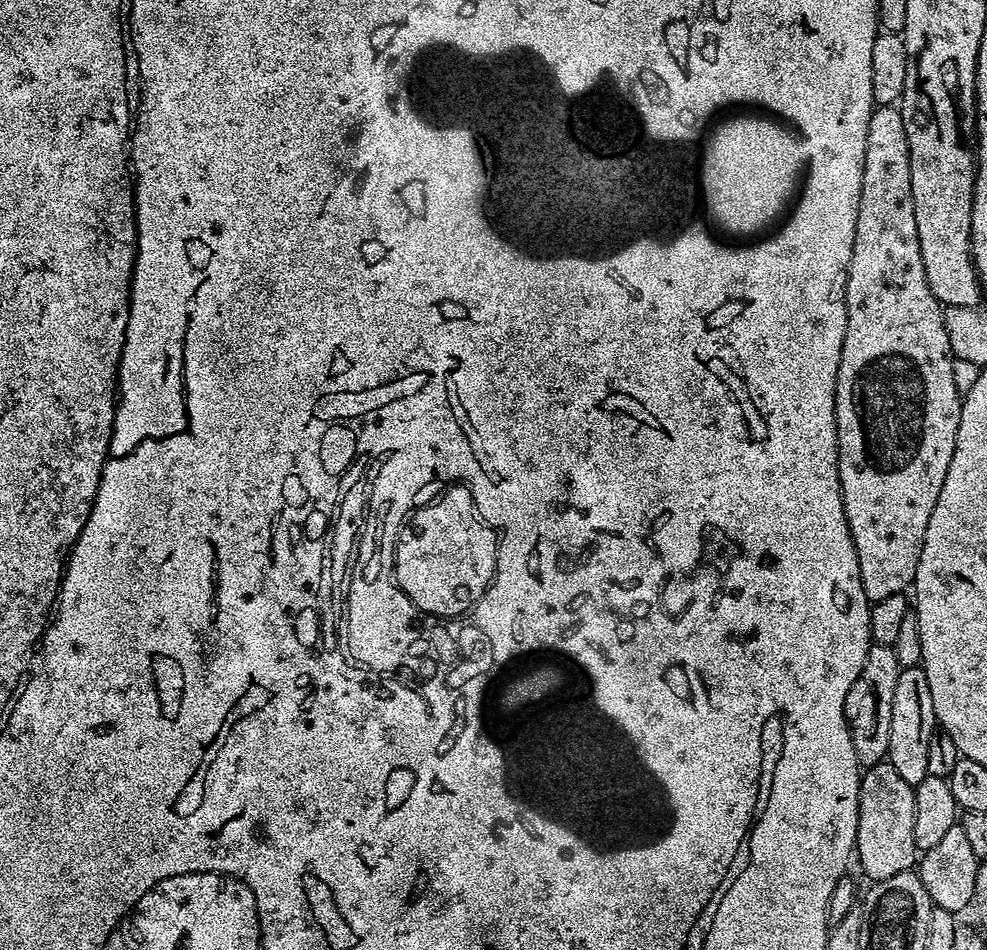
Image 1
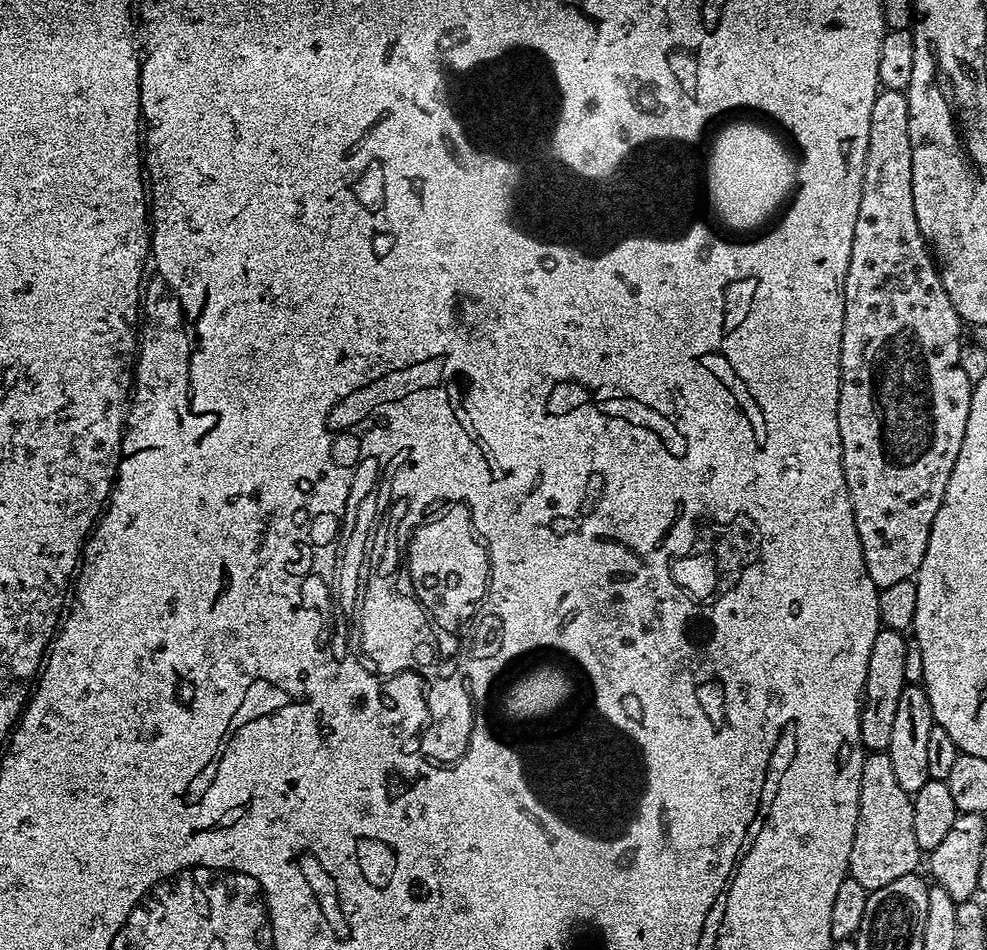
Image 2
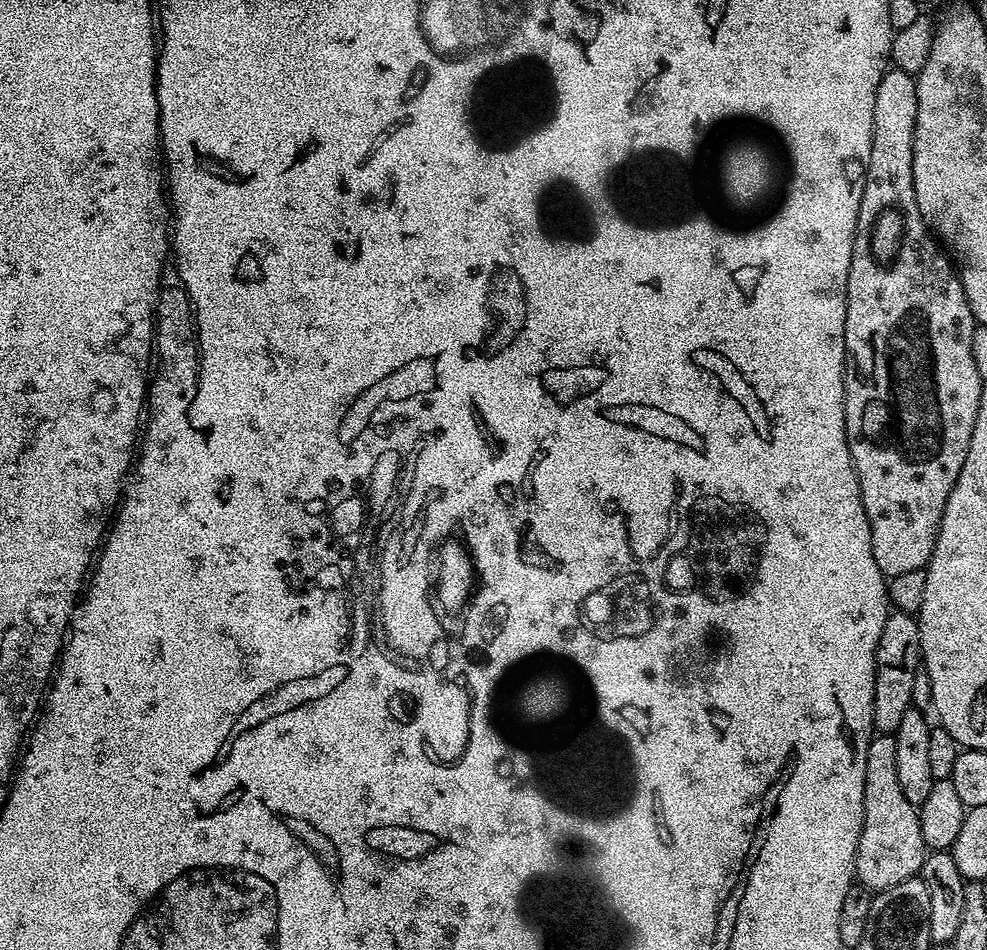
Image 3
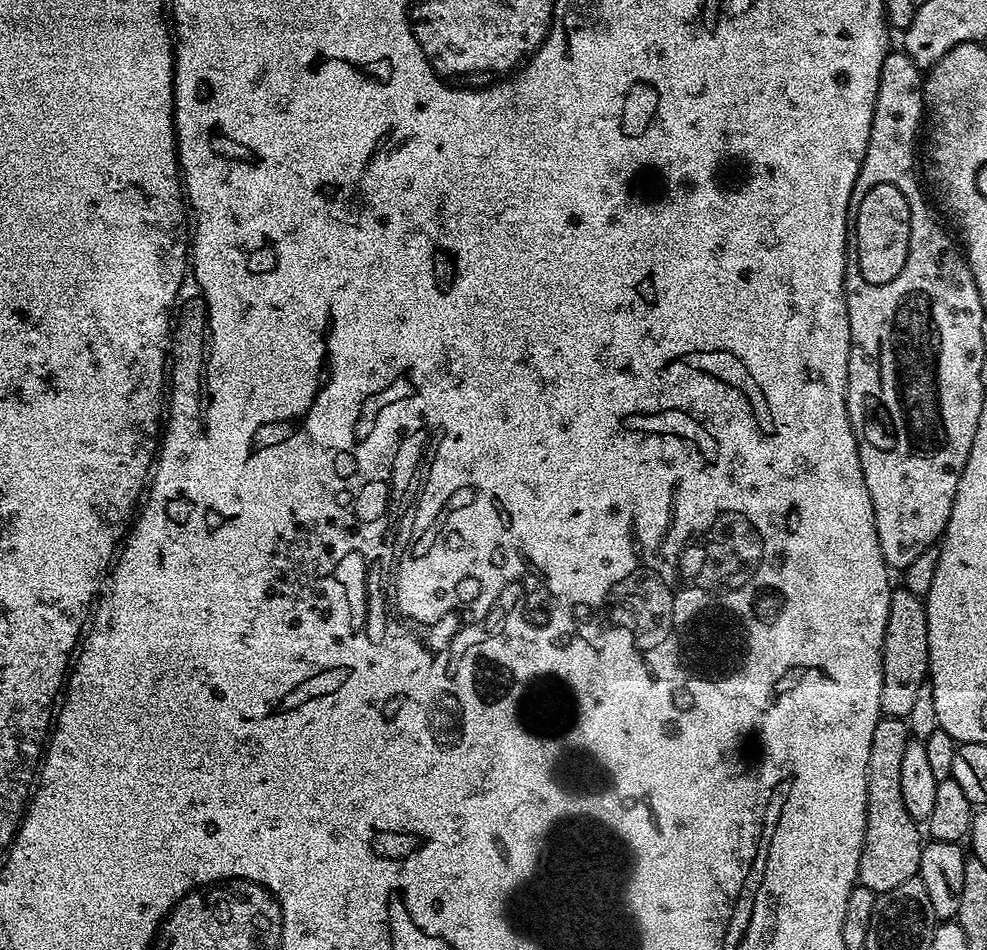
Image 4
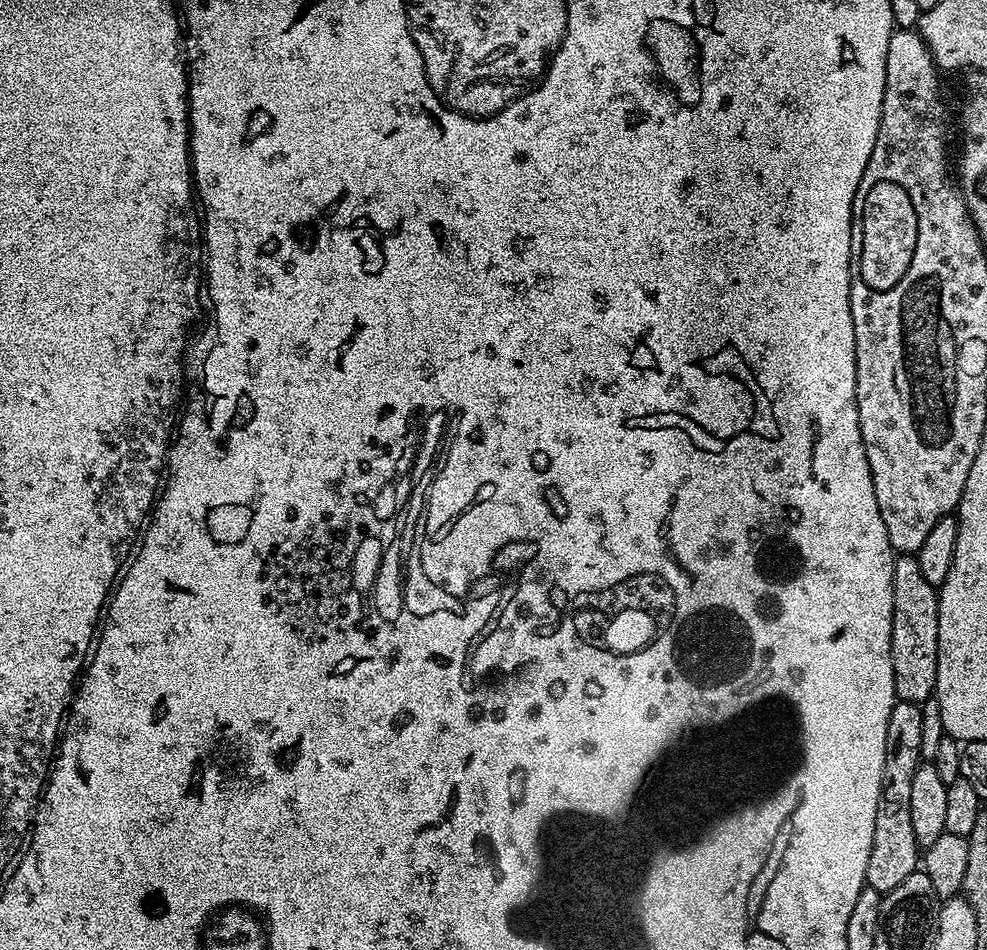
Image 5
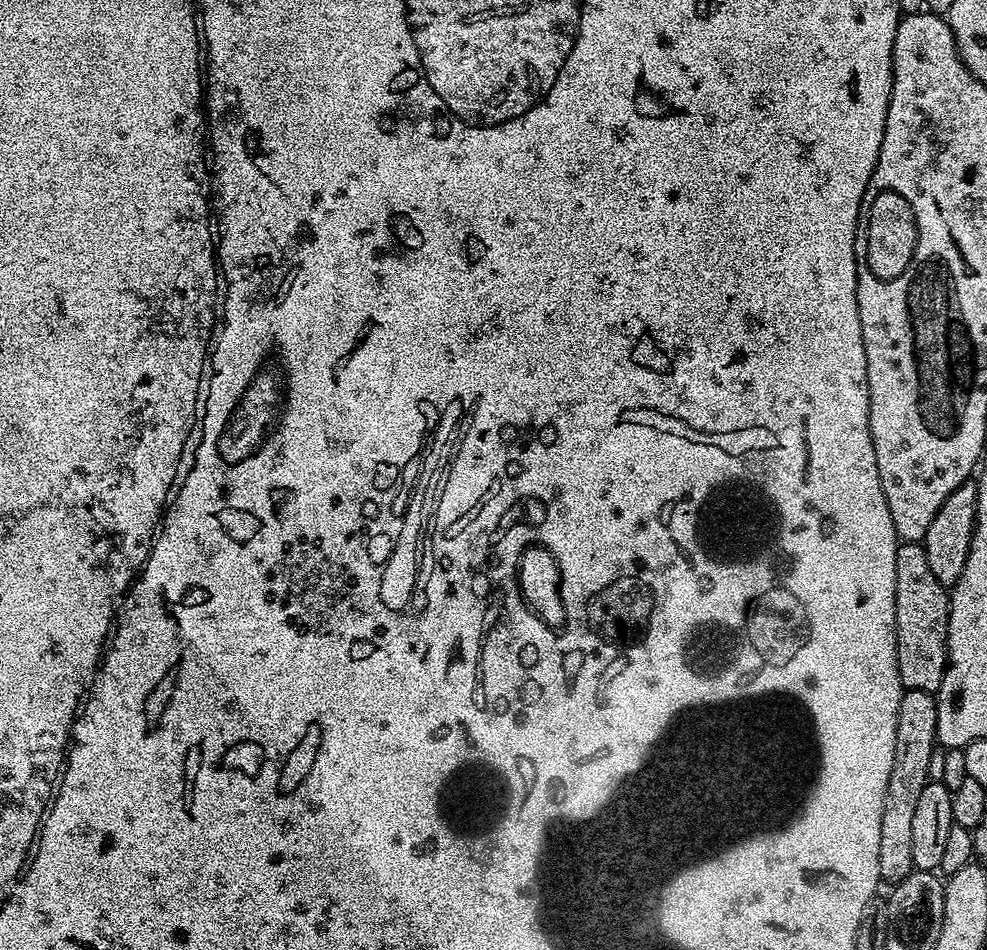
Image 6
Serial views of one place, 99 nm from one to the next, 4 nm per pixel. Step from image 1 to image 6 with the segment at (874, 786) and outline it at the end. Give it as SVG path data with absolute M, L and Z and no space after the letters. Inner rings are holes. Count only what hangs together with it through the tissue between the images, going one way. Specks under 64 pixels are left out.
M907 690L900 697L898 706L898 730L894 742L894 766L890 770L890 782L886 786L886 798L882 806L882 835L878 841L878 870L881 881L895 886L914 871L912 819L918 803L918 794L930 781L927 776L932 752L938 747L937 697L926 690Z

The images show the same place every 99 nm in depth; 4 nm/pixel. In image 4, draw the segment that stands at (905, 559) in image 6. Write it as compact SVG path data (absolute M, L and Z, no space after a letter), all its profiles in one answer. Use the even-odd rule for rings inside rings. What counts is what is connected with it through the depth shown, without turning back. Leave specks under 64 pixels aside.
M897 587L890 598L890 614L886 618L884 657L882 658L882 694L880 711L884 716L906 718L913 709L917 691L929 679L928 623L924 600L909 588Z

